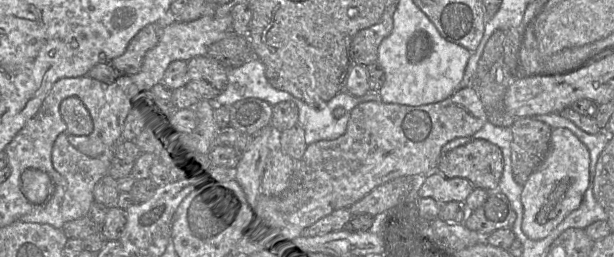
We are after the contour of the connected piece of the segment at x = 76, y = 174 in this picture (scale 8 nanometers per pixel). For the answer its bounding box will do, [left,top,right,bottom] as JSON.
[19,134,114,229]

